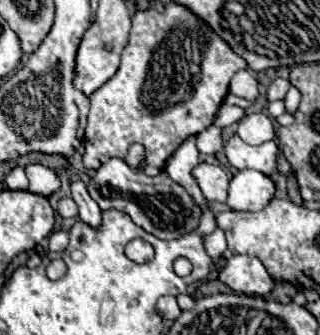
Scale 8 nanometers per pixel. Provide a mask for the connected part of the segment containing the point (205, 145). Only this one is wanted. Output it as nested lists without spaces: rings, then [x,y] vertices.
[[[209,126],[197,138],[197,148],[203,154],[215,154],[221,146],[223,146],[223,142],[221,142],[221,128],[217,128],[217,126]]]

